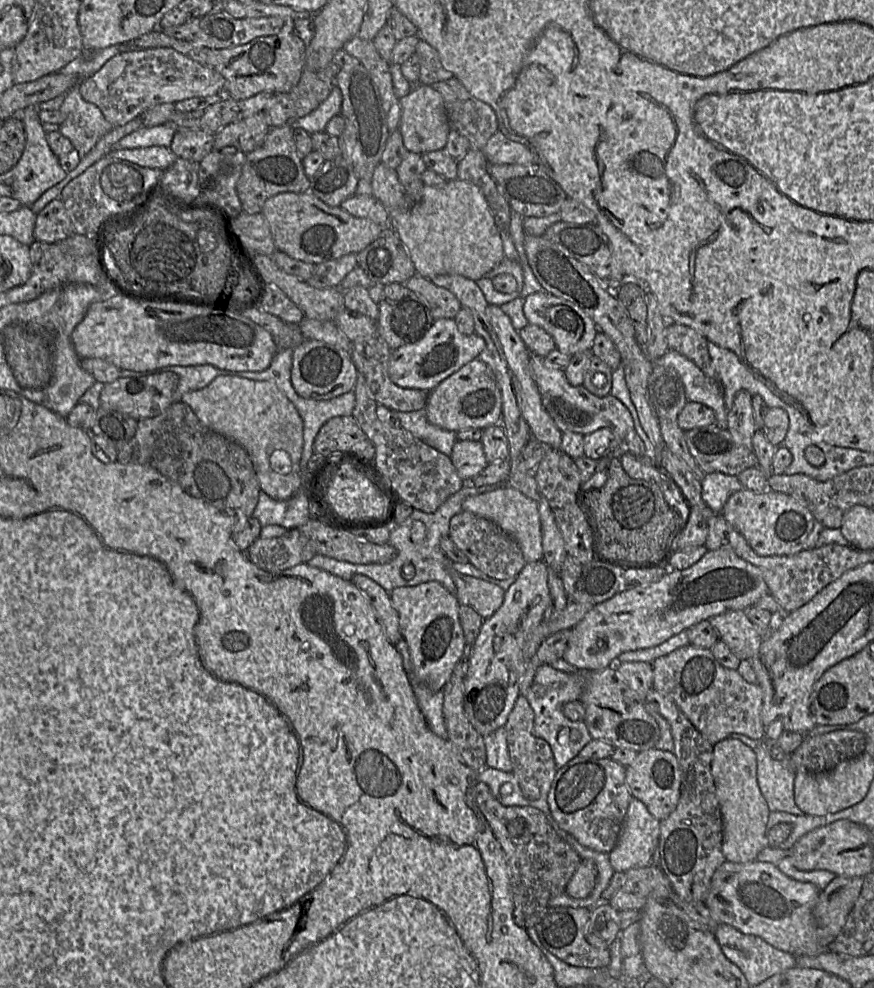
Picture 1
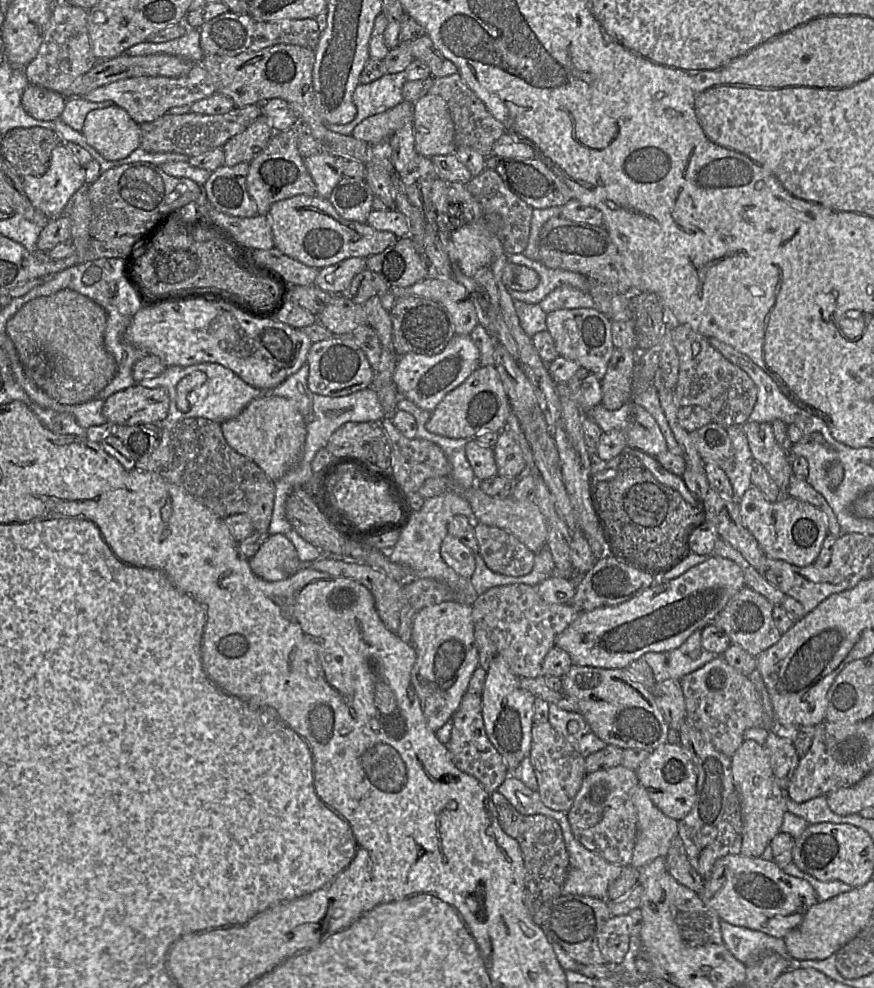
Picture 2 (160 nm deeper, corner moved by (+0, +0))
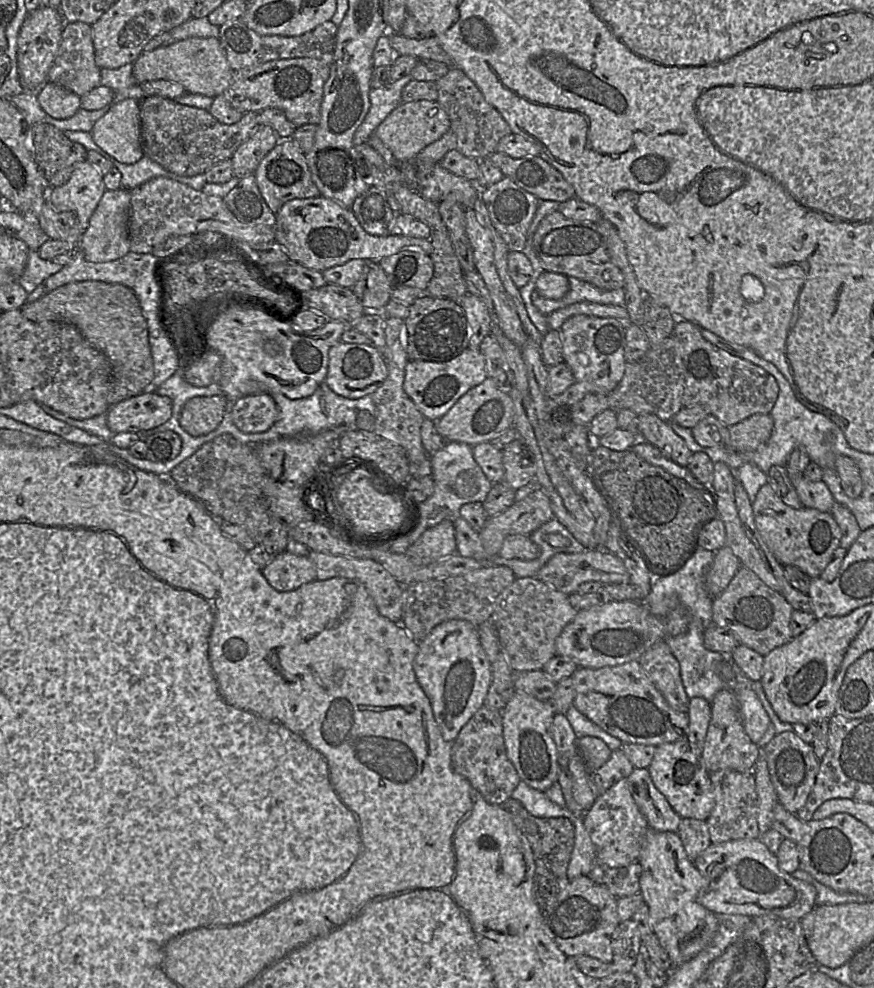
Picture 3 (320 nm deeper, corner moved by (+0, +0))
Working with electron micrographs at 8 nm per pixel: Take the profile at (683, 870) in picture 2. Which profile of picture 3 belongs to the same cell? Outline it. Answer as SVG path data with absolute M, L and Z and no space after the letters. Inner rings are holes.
M682 818L677 834L692 862L711 845L708 825L705 820Z

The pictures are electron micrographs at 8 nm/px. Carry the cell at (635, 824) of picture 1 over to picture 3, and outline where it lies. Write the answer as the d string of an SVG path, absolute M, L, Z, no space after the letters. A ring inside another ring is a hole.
M634 768L627 778L632 797L650 829L676 832L681 817L655 787L647 768Z

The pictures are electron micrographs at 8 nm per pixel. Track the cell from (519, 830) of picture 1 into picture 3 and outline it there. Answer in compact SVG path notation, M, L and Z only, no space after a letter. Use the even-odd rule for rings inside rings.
M509 798L501 808L506 811L514 825L527 839L534 856L534 898L541 913L545 913L547 905L571 881L567 876L567 869L571 858L575 831L570 820L563 817L537 818L532 816L520 802Z

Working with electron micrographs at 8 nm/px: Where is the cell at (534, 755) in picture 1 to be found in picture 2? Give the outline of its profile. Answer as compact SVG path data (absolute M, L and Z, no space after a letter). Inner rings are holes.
M549 722L534 723L529 759L538 782L537 792L548 808L567 813L581 788L585 777L585 759L565 738L556 732Z

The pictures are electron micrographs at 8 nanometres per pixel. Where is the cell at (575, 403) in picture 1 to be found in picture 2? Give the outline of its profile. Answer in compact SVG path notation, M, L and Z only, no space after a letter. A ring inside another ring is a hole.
M628 401L617 410L608 410L599 404L584 411L584 415L595 421L603 432L621 431L628 449L638 449L651 456L668 451L666 439L657 421L633 401Z

